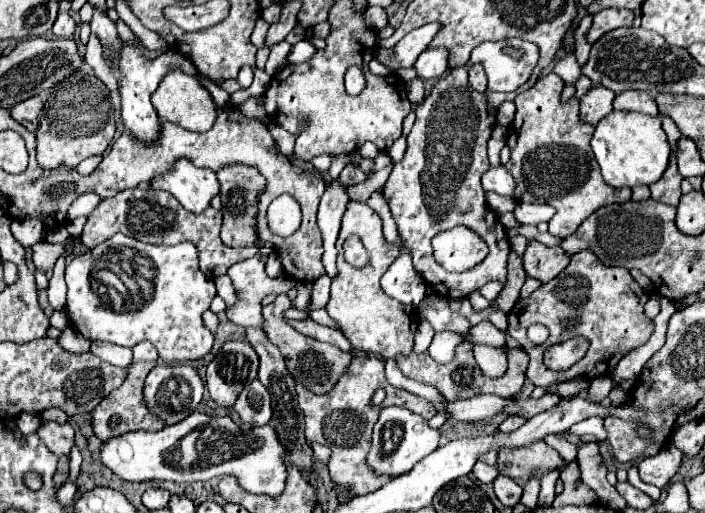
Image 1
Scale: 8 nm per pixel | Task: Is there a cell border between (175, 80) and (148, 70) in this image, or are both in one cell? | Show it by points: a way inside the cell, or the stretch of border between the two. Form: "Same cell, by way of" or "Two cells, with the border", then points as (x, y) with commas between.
Two cells, with the border (160, 122), (151, 97), (170, 70), (180, 70), (186, 73), (186, 75), (191, 75), (198, 79), (209, 91), (217, 108)

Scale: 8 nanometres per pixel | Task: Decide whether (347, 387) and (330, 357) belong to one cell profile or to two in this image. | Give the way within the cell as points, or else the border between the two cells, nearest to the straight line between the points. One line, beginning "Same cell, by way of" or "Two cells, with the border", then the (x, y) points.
Two cells, with the border (297, 385), (307, 388), (312, 394), (326, 395), (335, 388), (339, 379), (347, 374), (348, 368), (356, 356)

